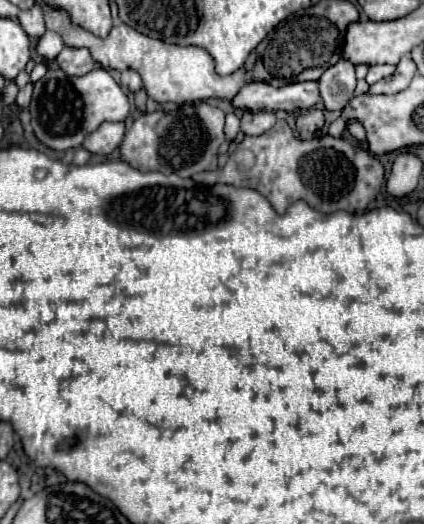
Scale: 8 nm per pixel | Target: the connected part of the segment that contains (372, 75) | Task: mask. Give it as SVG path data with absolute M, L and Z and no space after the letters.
M384 64L384 66L370 66L368 76L366 76L366 82L368 82L368 84L376 84L378 80L390 76L392 72L394 72L394 66L390 66L390 64Z

